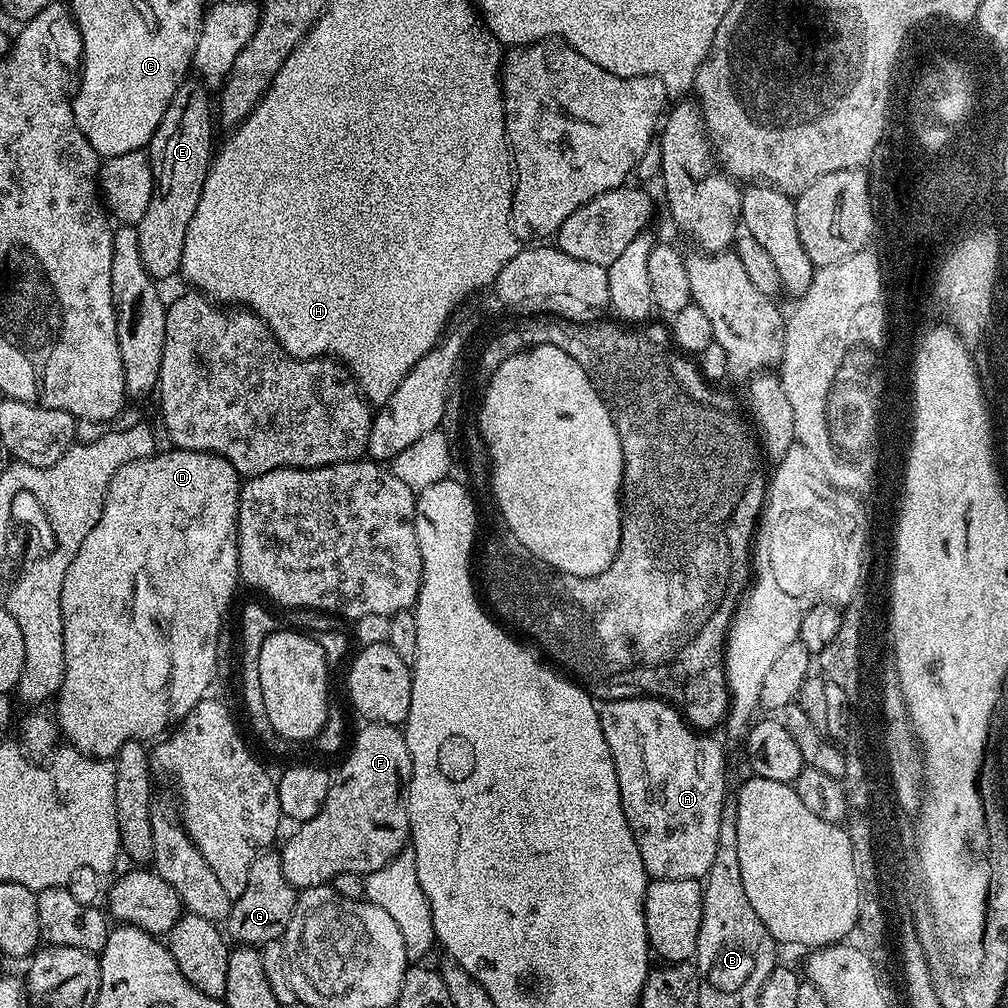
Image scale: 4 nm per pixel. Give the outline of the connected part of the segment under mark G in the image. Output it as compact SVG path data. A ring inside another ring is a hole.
M261 851L254 858L254 866L250 866L246 890L242 890L242 894L233 899L226 921L227 939L240 946L263 946L281 939L294 914L297 895L297 889L290 882L286 882L286 874L282 874L279 851Z

